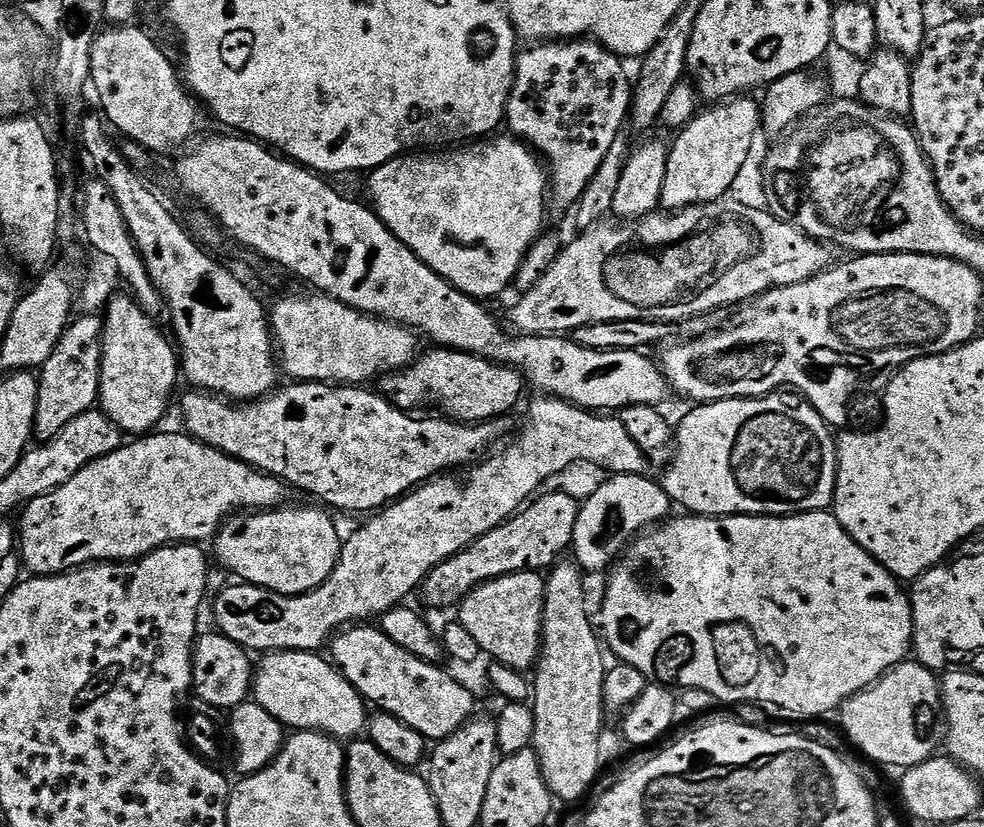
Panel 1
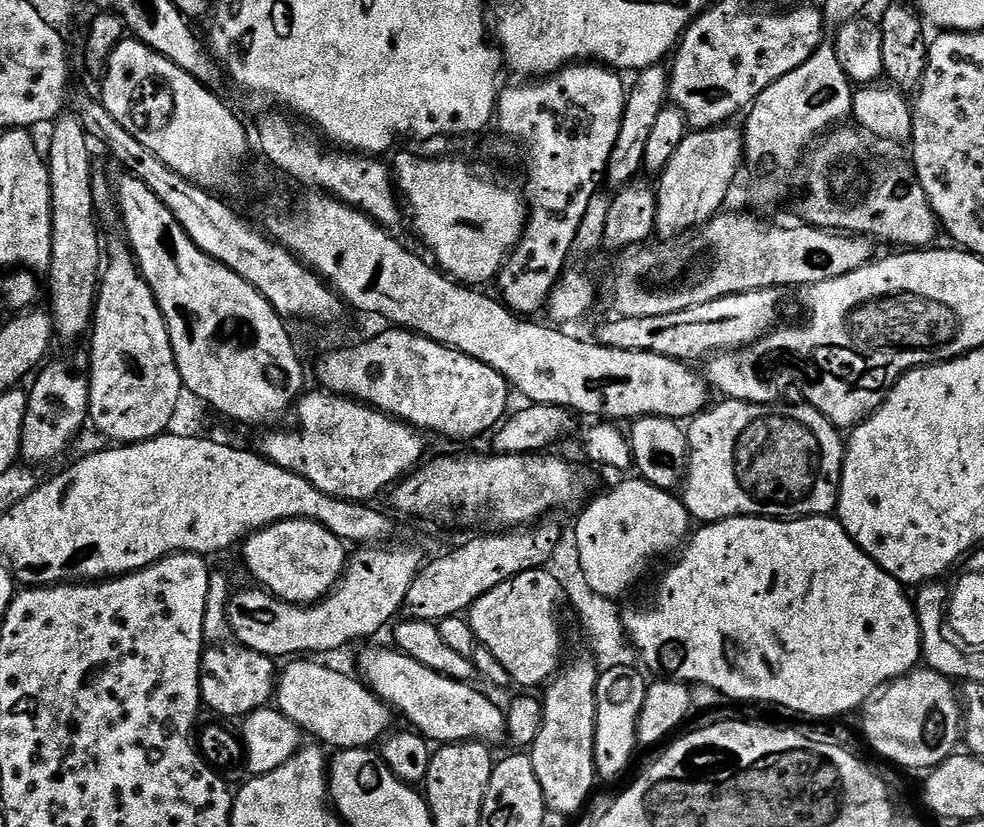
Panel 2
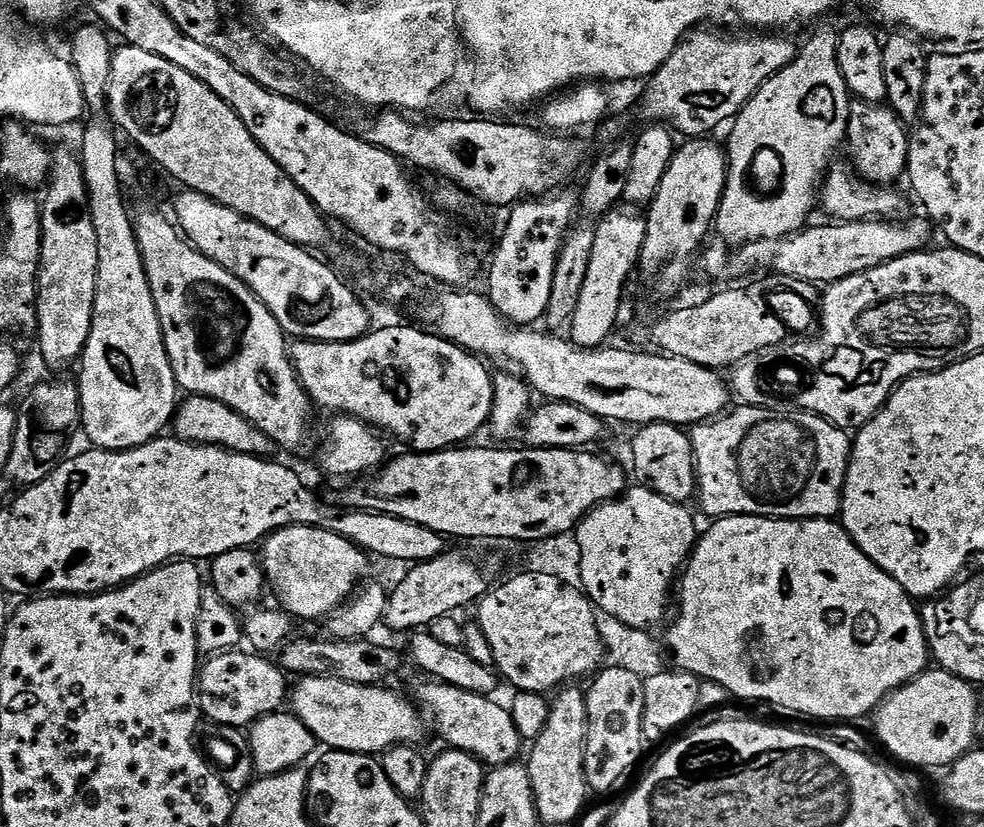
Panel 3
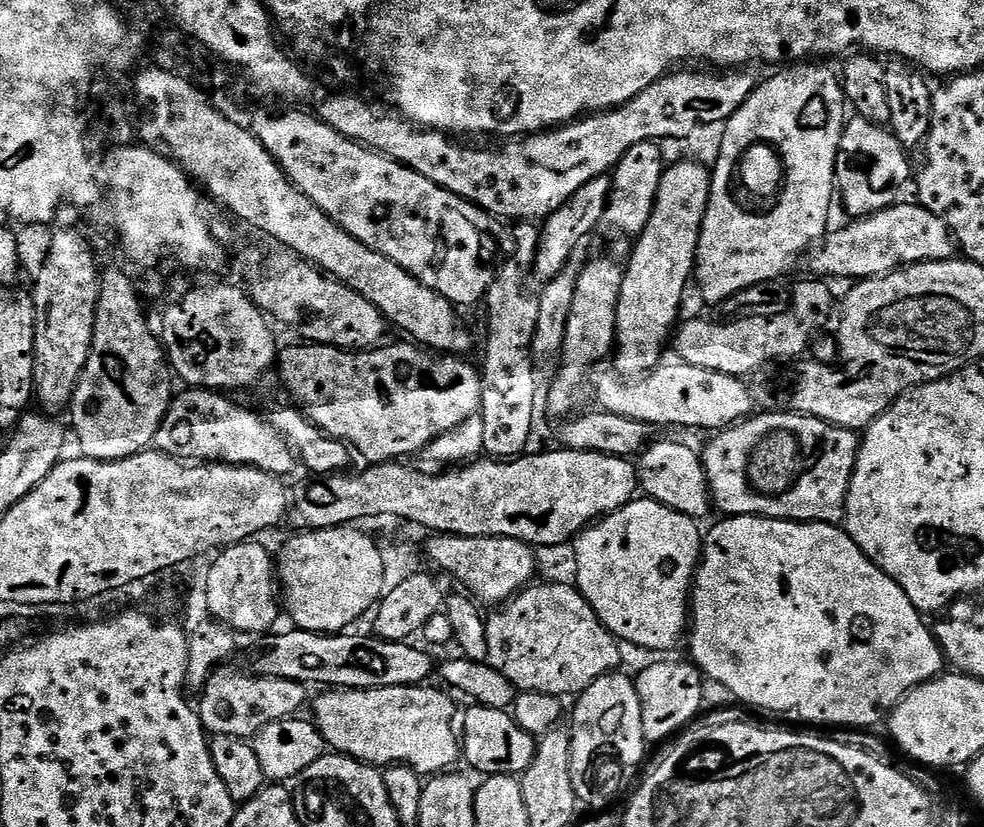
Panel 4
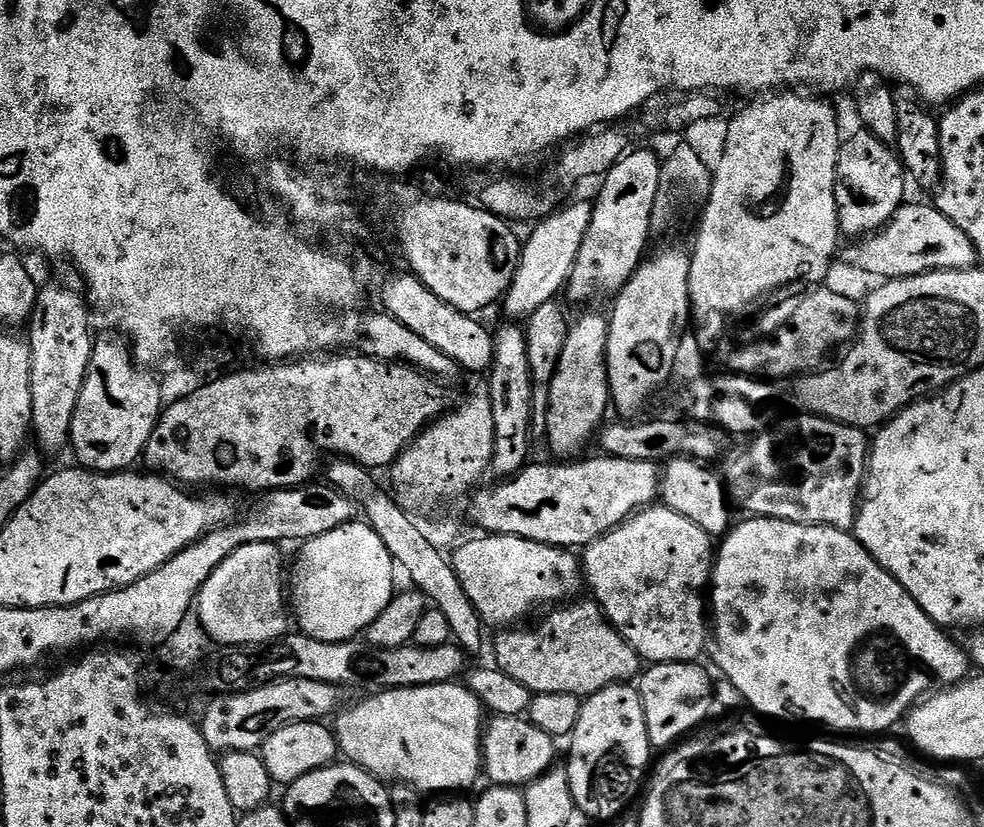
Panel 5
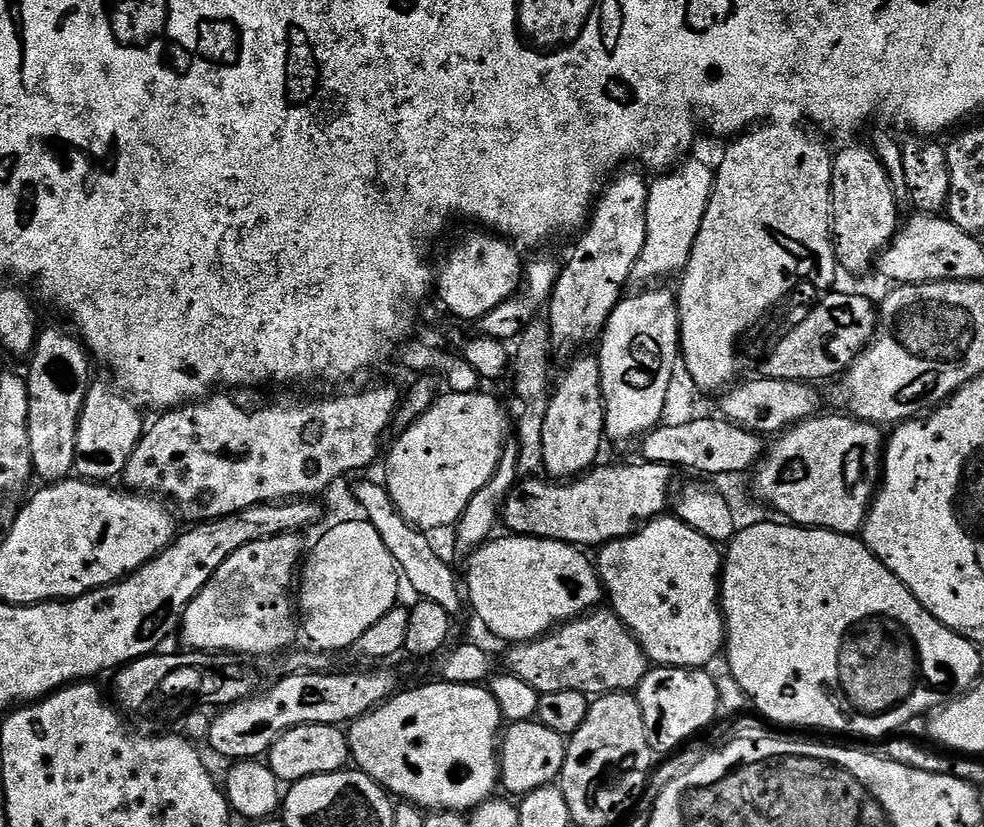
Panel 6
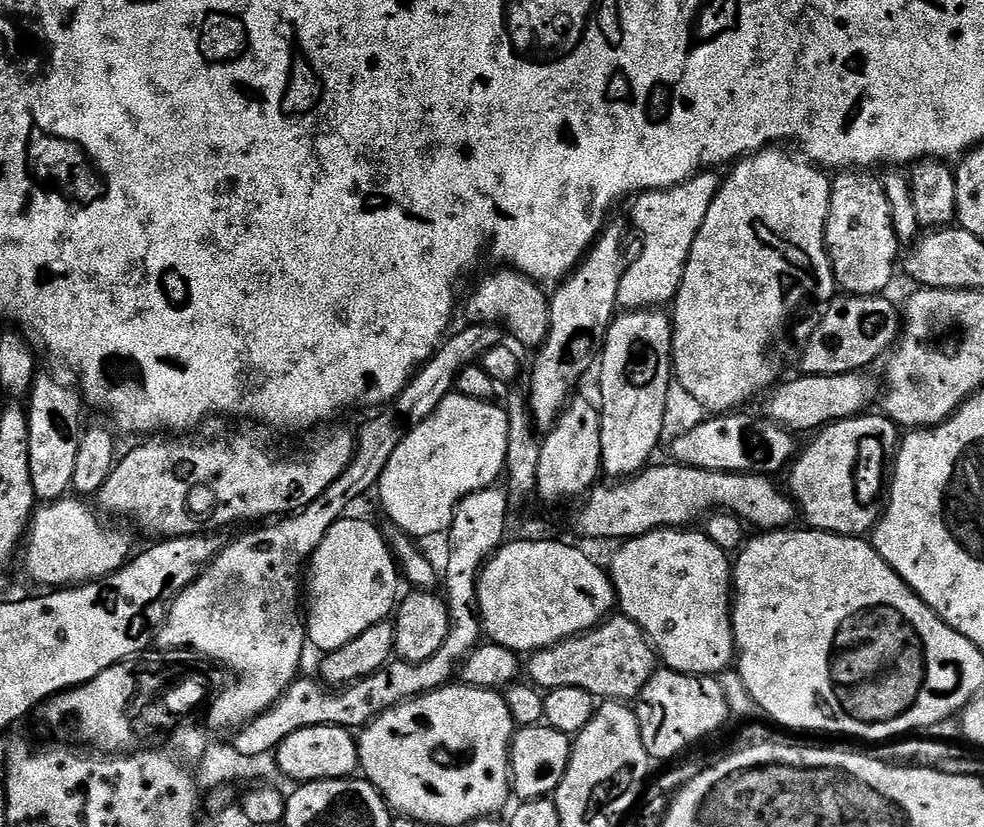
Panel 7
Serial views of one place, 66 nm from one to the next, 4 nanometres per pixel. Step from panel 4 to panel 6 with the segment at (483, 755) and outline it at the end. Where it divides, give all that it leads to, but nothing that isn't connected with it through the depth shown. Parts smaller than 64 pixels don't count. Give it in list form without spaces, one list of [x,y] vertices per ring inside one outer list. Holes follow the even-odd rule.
[[[536,720],[508,724],[503,729],[498,744],[499,783],[516,798],[523,798],[540,787],[555,785],[560,779],[560,771],[566,758],[565,737],[554,734]],[[516,795],[516,796],[515,796]]]

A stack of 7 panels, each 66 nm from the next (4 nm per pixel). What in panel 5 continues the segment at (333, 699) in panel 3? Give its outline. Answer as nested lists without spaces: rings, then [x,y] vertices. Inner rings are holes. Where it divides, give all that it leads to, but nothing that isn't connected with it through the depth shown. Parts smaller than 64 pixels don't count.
[[[449,682],[421,688],[389,688],[375,694],[377,696],[369,700],[360,700],[348,709],[345,707],[335,717],[334,731],[339,751],[343,755],[345,752],[351,763],[365,768],[378,780],[408,784],[421,794],[460,794],[463,788],[481,779],[484,763],[482,729],[486,724],[486,709],[467,686]]]

